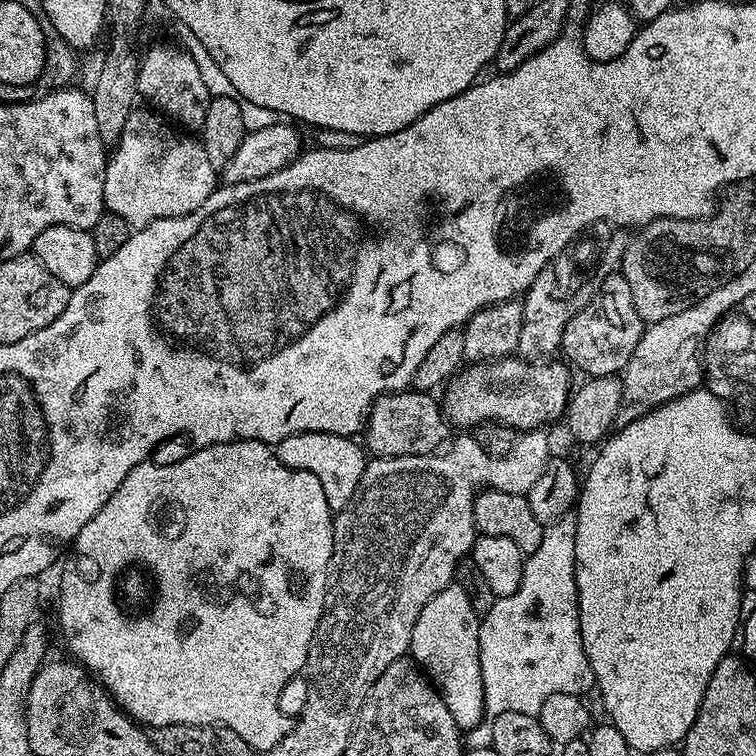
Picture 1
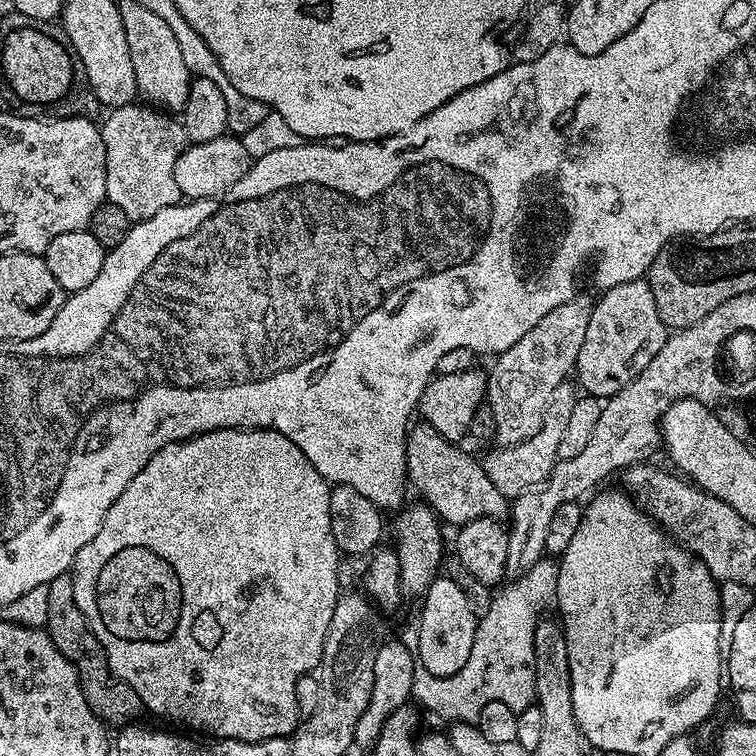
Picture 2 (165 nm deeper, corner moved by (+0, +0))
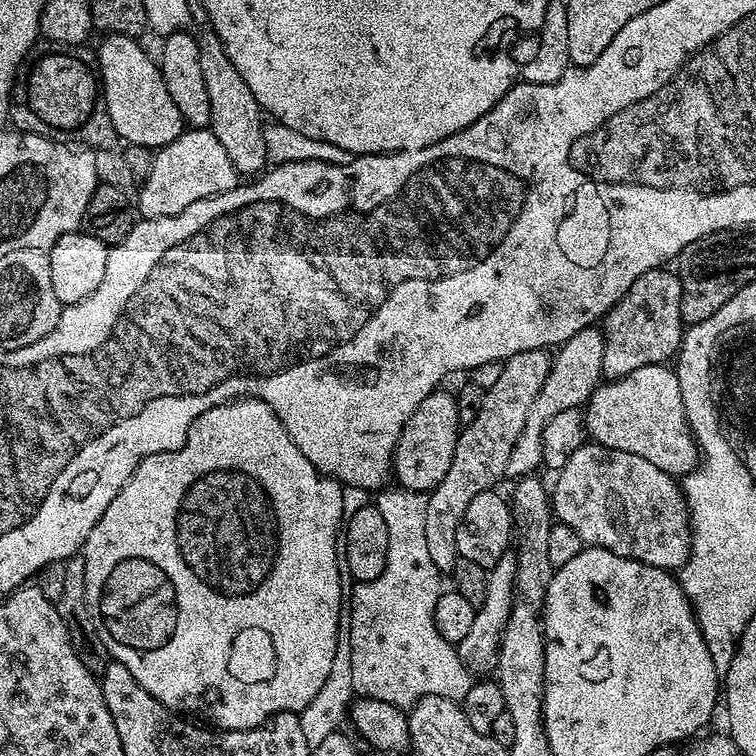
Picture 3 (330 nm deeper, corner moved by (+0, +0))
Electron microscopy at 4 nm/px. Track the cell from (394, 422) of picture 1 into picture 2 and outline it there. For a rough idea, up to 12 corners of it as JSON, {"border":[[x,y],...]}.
{"border":[[423,422],[407,483],[445,525],[507,521],[510,500],[479,459]]}

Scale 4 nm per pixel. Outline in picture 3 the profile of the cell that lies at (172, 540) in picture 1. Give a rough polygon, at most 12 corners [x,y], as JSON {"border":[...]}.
{"border":[[206,410],[84,541],[115,663],[220,730],[337,645],[340,481]]}

